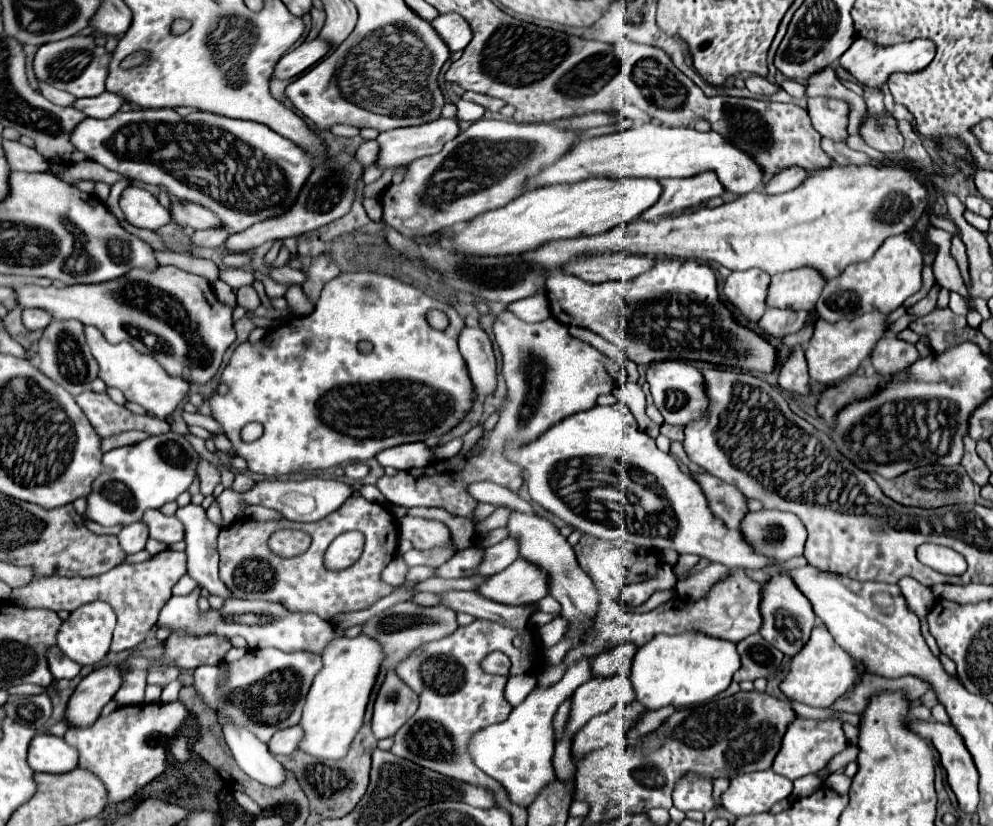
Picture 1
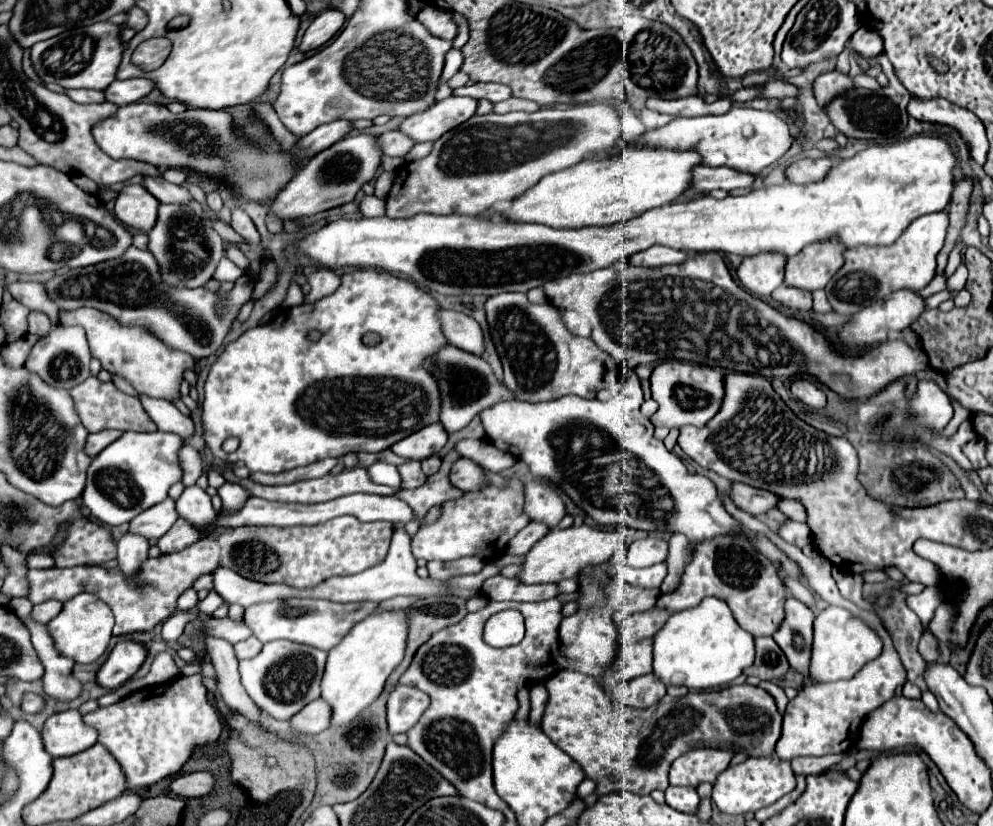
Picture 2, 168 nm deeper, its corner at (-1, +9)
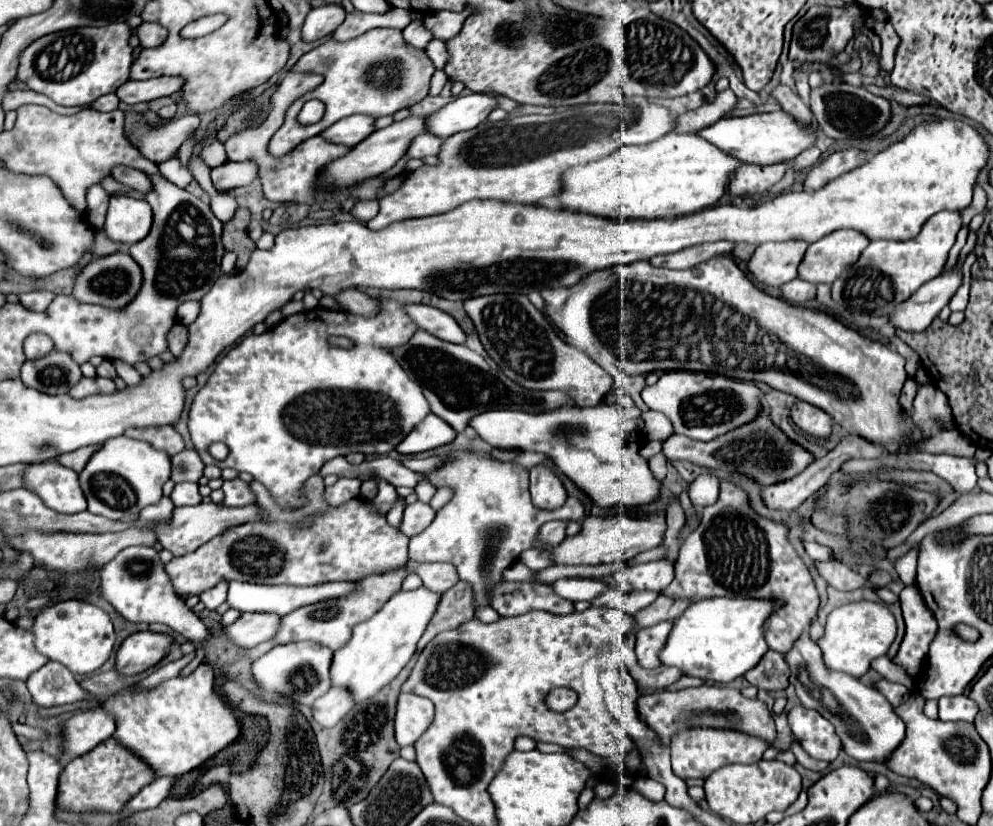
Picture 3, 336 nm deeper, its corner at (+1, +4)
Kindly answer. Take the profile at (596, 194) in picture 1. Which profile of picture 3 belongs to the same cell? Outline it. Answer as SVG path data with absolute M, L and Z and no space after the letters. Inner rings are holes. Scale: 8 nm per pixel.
M667 133L665 137L647 143L647 145L627 145L619 147L615 153L587 163L571 167L563 175L563 189L555 197L557 205L571 211L583 211L601 217L625 219L625 217L643 217L643 219L659 219L659 217L677 217L681 213L697 213L707 207L719 203L719 199L727 193L727 185L735 175L737 167L743 163L733 159L731 155L717 149L713 143L705 141L697 133Z

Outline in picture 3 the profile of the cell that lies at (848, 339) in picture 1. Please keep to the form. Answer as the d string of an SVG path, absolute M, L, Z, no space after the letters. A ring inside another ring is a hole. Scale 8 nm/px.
M957 263L951 269L937 275L935 279L931 279L929 283L925 283L919 291L915 291L915 295L911 295L911 299L901 303L901 309L891 317L893 327L905 331L923 331L951 301L961 283L963 271Z

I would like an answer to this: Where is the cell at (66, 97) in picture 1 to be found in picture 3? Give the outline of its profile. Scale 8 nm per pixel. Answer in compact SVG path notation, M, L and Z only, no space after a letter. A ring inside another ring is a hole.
M115 93L103 95L103 97L99 97L97 101L91 103L91 107L99 109L99 111L113 111L113 109L117 109L117 105L119 105L119 97Z

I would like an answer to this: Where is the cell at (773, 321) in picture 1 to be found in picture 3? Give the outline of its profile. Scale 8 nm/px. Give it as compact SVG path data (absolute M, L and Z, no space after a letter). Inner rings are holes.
M793 279L793 281L785 283L781 287L781 291L783 291L783 297L787 301L797 303L797 305L803 305L803 303L815 299L815 285L813 283L807 283L803 279Z

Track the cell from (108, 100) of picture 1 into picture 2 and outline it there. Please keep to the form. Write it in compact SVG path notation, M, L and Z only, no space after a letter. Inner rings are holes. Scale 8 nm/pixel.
M133 78L133 80L115 80L105 90L105 100L117 106L133 104L141 98L145 98L153 90L153 82L145 78Z

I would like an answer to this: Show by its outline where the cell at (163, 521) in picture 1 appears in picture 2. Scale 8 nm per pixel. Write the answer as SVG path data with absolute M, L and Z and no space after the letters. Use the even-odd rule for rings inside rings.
M165 498L163 502L151 506L149 510L143 510L129 522L129 530L135 534L149 538L161 538L169 528L177 522L177 512L175 512L175 502L171 498Z

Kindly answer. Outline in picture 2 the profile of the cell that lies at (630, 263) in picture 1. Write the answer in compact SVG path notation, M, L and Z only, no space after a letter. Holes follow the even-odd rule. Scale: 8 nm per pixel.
M653 246L649 250L641 250L627 258L629 264L633 266L665 266L665 264L679 264L687 258L685 252L667 248L667 246Z

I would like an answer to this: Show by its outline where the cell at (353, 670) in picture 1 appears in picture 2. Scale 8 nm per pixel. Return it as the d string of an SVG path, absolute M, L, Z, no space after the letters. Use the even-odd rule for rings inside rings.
M393 610L381 612L377 616L367 616L365 620L355 624L333 650L329 650L325 674L321 680L321 698L331 706L333 728L353 722L353 718L357 718L361 710L365 710L379 698L387 676L403 660L405 638L407 638L405 612Z

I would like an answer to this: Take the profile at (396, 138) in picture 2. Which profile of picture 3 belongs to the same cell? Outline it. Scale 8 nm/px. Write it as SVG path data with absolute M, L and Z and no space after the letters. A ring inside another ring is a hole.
M423 133L413 141L407 155L417 157L417 159L423 159L423 157L429 157L429 155L439 155L441 145L443 145L443 139L439 139L437 135L431 135L431 133Z

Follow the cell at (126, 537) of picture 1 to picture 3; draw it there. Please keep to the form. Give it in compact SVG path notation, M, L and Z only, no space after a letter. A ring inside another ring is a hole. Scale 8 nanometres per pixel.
M135 545L119 551L99 573L99 593L115 611L131 623L163 623L193 643L207 643L209 629L175 593L175 587L159 559L157 549Z

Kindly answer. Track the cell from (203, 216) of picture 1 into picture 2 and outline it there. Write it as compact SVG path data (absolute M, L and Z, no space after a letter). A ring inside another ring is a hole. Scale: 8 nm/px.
M147 176L145 178L145 188L163 204L179 204L179 206L187 206L189 202L193 202L191 198L191 192L183 186L177 186L177 184L169 184L165 182L161 176L157 178L151 178Z

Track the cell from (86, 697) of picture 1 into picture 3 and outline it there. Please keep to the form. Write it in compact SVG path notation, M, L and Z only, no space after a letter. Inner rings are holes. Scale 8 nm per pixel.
M139 631L123 641L117 651L115 669L123 675L137 675L157 665L171 651L173 637L155 631Z

